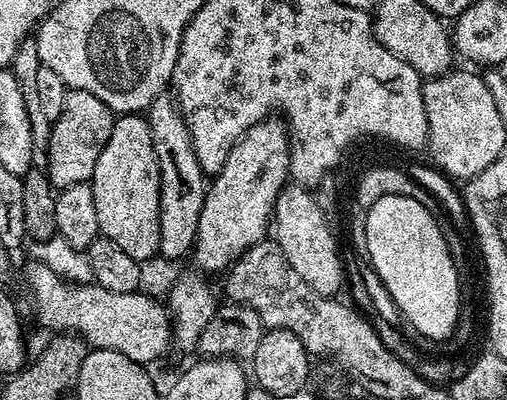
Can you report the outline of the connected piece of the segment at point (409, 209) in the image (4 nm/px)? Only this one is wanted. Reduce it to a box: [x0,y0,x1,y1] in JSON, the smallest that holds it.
[362,195,462,341]

